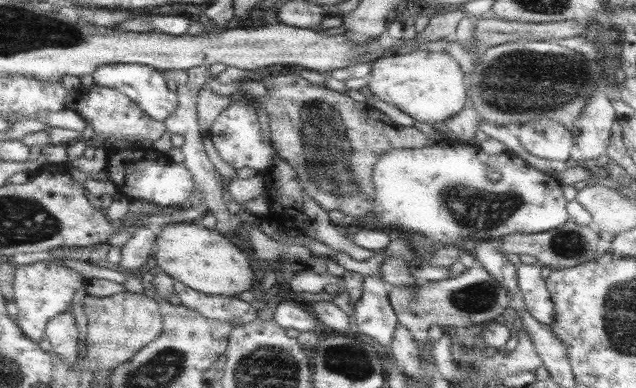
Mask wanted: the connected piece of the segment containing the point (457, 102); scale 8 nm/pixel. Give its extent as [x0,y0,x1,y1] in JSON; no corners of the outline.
[365,51,467,123]

